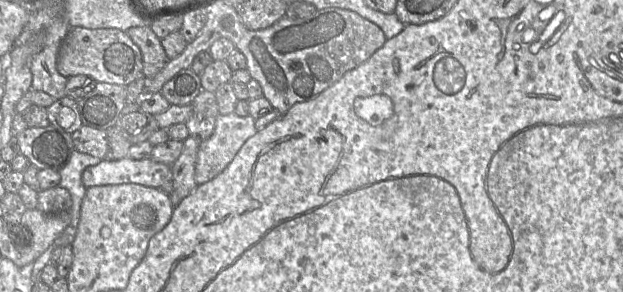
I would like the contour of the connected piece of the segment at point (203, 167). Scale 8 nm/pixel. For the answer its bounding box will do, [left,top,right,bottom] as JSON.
[195,114,256,185]

